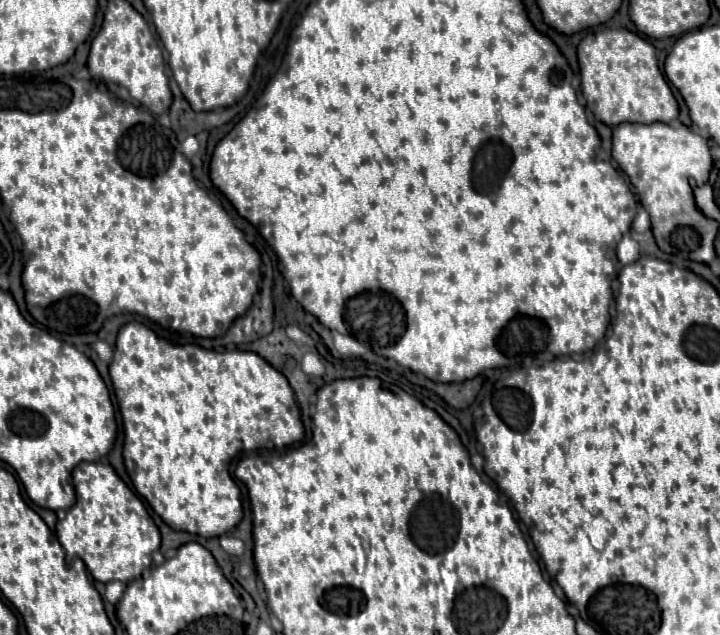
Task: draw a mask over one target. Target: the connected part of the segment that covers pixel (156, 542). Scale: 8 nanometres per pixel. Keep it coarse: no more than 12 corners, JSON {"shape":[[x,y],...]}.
{"shape":[[80,462],[56,524],[66,561],[98,582],[138,578],[160,548],[110,464]]}

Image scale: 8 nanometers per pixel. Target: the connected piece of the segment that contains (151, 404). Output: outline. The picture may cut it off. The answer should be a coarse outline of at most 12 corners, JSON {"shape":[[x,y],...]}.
{"shape":[[120,328],[134,488],[174,530],[242,520],[230,462],[304,438],[248,350]]}

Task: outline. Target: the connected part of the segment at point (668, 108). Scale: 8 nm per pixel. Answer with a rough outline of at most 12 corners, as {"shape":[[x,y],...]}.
{"shape":[[626,28],[578,46],[596,120],[672,122],[656,48]]}

